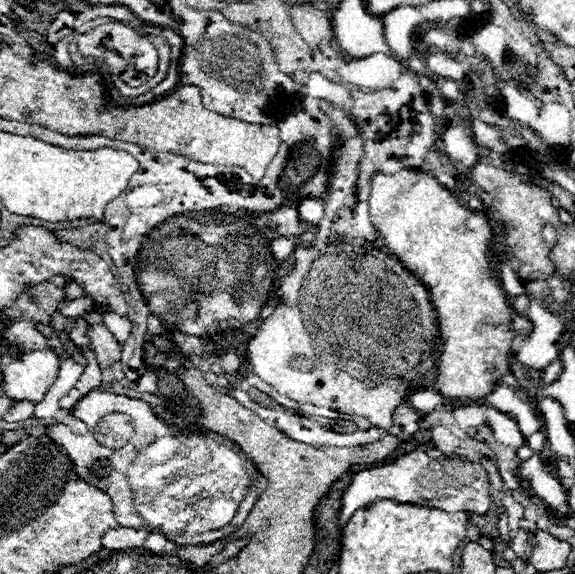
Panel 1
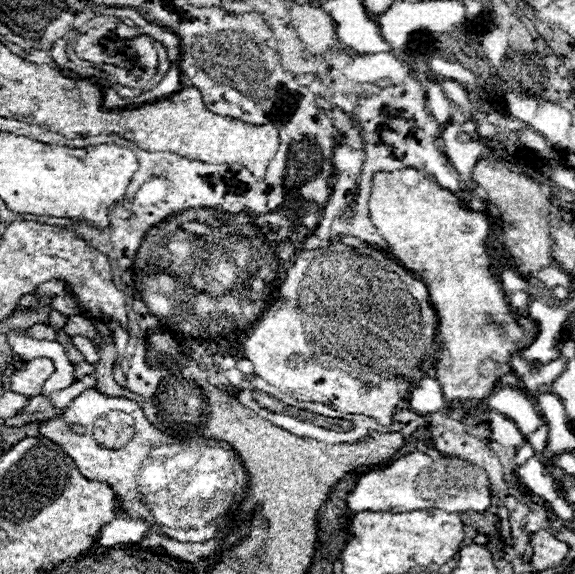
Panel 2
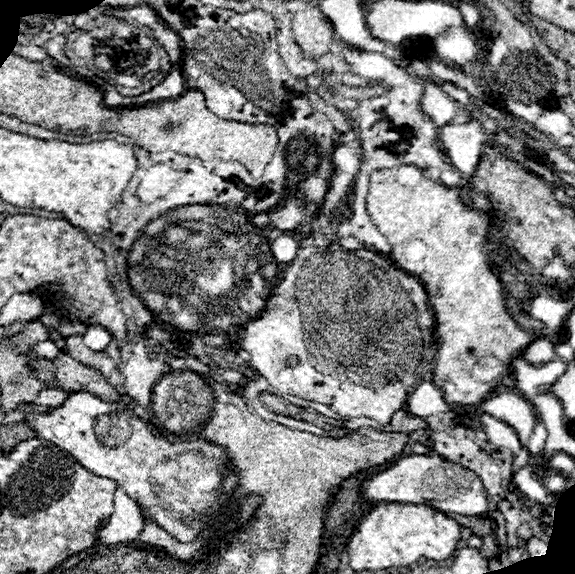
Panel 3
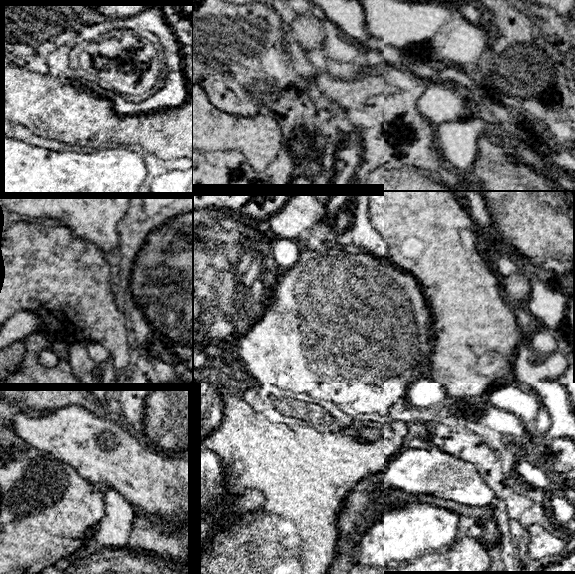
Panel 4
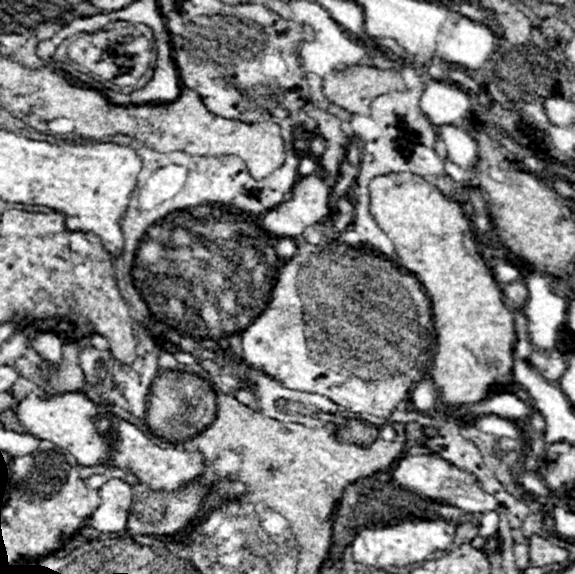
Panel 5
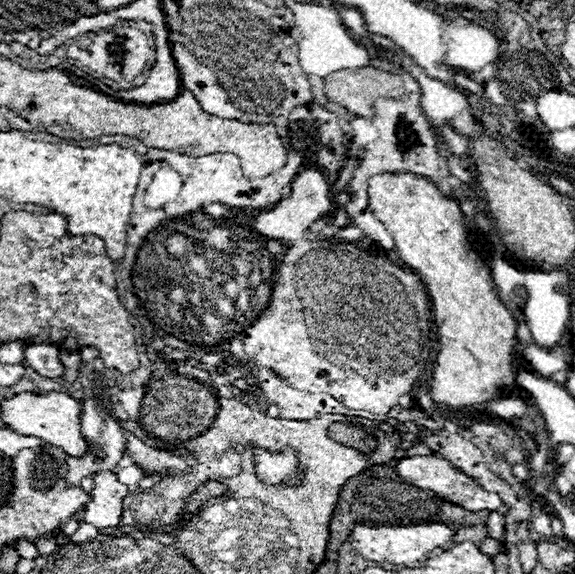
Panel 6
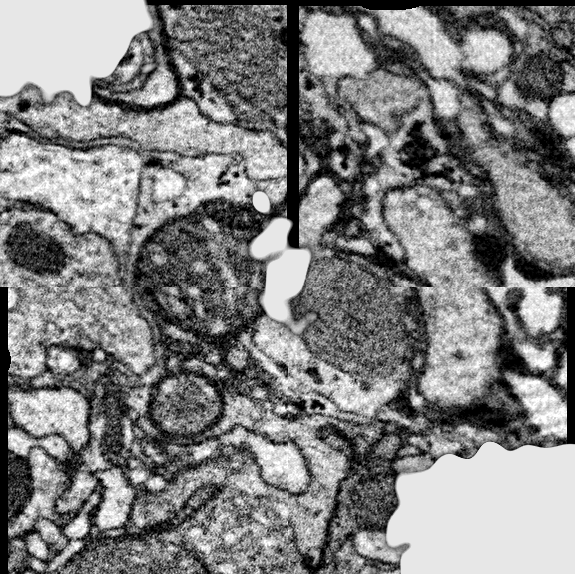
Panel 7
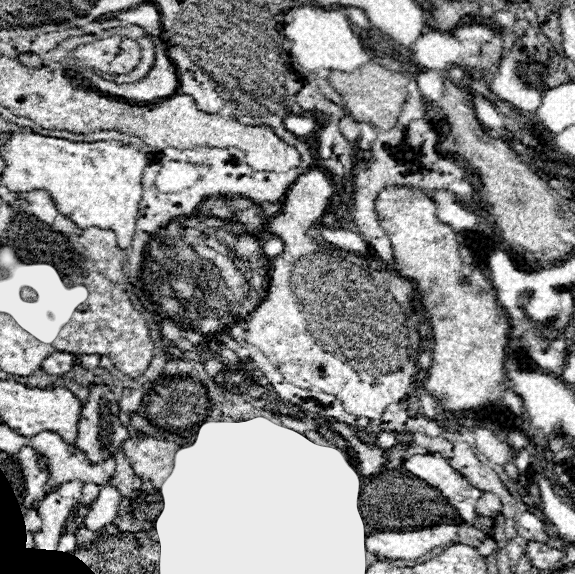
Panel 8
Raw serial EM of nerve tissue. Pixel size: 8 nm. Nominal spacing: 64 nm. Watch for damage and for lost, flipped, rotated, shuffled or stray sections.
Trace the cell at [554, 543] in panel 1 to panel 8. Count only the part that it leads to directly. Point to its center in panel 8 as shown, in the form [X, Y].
[541, 556]

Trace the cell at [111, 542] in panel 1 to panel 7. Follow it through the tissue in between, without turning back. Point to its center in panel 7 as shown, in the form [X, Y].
[119, 497]

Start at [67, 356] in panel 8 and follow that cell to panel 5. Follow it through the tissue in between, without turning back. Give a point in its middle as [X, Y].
[49, 347]

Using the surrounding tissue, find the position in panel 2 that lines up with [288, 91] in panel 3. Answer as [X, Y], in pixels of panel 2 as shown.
[289, 90]

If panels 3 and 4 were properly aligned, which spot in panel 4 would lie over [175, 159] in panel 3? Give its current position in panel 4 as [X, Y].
[182, 165]

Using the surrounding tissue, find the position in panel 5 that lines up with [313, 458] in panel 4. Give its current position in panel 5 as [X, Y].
[304, 457]

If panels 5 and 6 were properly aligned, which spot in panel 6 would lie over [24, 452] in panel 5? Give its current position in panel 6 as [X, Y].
[18, 450]

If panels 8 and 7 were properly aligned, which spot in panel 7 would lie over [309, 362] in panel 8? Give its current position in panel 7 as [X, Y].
[301, 362]

